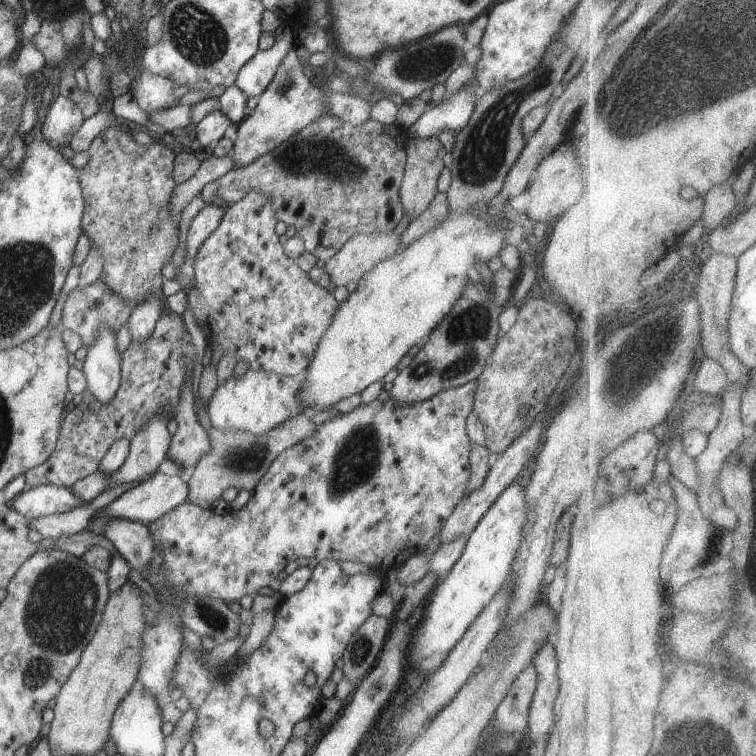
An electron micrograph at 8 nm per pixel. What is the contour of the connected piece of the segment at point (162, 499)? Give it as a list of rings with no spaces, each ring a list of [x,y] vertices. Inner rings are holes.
[[[162,472],[157,473],[136,486],[136,488],[130,488],[125,494],[122,494],[120,498],[116,498],[114,502],[108,504],[105,508],[102,508],[94,518],[91,518],[88,527],[85,530],[92,532],[92,534],[98,534],[102,536],[102,532],[106,530],[106,522],[110,518],[124,518],[124,520],[130,520],[140,522],[142,525],[152,524],[164,516],[166,512],[170,512],[172,508],[175,508],[178,504],[186,501],[188,498],[189,489],[186,482],[186,477],[166,476]]]

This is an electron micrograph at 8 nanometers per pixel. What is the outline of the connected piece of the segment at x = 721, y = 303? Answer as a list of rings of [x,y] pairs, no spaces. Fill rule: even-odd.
[[[719,251],[710,258],[706,264],[697,286],[697,297],[702,304],[702,328],[705,357],[718,360],[730,376],[730,384],[738,382],[748,387],[750,369],[732,350],[730,340],[730,318],[732,318],[732,306],[734,306],[734,292],[736,292],[736,280],[738,280],[739,258],[733,255],[721,254]]]

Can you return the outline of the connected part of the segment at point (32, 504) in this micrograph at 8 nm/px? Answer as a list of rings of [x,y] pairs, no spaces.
[[[55,485],[36,486],[24,490],[22,494],[12,500],[12,506],[22,516],[28,519],[44,518],[52,514],[61,514],[73,511],[87,505],[80,498],[76,498],[70,488]]]

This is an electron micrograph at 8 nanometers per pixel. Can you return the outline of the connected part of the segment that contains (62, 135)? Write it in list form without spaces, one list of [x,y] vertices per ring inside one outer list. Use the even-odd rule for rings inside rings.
[[[57,94],[46,115],[42,138],[46,138],[50,146],[54,146],[58,151],[60,148],[70,147],[72,136],[84,124],[84,120],[84,114],[70,98]]]

